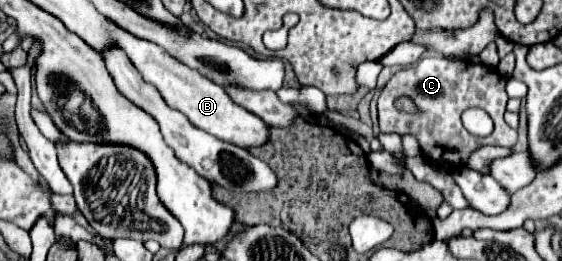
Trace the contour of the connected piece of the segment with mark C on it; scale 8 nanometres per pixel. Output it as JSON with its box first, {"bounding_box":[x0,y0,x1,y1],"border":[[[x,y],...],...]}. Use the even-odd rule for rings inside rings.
{"bounding_box":[379,57,517,165],"border":[[[425,57],[417,65],[395,73],[381,89],[379,127],[381,133],[413,135],[419,141],[423,155],[427,155],[429,159],[441,159],[441,153],[447,151],[447,161],[461,165],[479,147],[513,147],[517,143],[517,131],[513,131],[503,119],[507,99],[509,97],[505,93],[505,81],[501,81],[501,77],[495,71],[483,69],[481,63],[467,63],[465,59]],[[399,97],[411,97],[417,107],[417,113],[409,115],[399,111],[395,107],[395,101]],[[469,107],[479,107],[489,113],[489,117],[495,123],[495,131],[489,137],[475,137],[467,129],[463,129],[461,113]]]}

